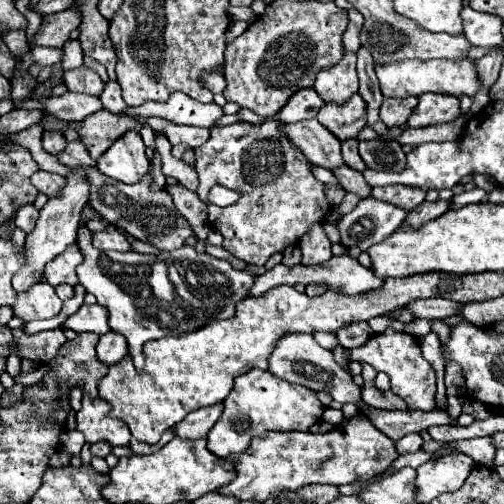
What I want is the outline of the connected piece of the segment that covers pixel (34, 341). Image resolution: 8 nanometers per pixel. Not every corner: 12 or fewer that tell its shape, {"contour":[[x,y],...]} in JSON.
{"contour":[[59,328],[21,334],[19,356],[47,364],[67,342]]}

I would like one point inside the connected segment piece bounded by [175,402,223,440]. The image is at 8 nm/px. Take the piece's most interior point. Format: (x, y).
(196, 424)

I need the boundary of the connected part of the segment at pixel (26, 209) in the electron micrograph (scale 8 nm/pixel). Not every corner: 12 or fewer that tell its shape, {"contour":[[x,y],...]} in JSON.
{"contour":[[33,204],[21,206],[15,224],[31,232],[39,210]]}

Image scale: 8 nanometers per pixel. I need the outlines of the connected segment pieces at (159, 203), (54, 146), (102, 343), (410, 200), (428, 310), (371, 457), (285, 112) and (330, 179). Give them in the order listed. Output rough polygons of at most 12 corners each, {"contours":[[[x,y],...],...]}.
{"contours":[[[153,166],[137,184],[89,170],[89,204],[159,250],[193,236]],[[47,132],[41,142],[49,154],[59,154],[65,148],[61,132]],[[103,334],[97,344],[97,358],[117,364],[127,356],[123,334]],[[415,186],[373,188],[373,198],[413,210],[425,200]],[[447,298],[417,300],[407,306],[415,318],[449,318],[461,308]],[[365,414],[323,432],[269,432],[221,488],[267,500],[371,480],[399,458]],[[313,88],[297,90],[281,108],[283,122],[309,120],[323,106]],[[313,165],[315,178],[325,185],[341,186],[333,173]]]}

